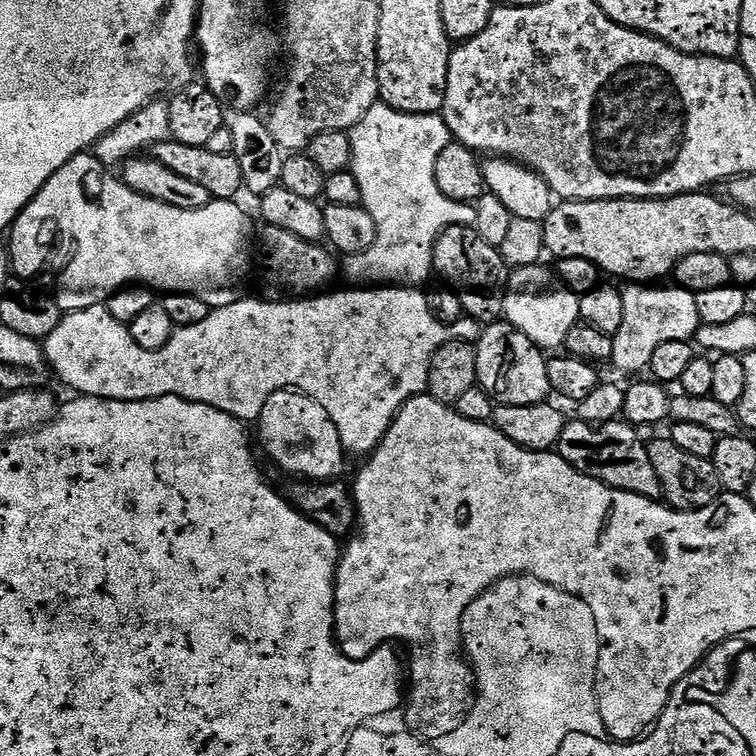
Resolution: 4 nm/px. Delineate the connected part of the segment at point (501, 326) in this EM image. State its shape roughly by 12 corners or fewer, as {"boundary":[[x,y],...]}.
{"boundary":[[492,322],[475,341],[479,387],[497,405],[549,399],[545,353]]}

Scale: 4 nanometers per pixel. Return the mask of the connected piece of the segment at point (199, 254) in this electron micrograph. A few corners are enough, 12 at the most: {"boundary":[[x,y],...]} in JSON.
{"boundary":[[74,157],[12,223],[64,314],[142,284],[241,299],[252,220],[182,210]]}

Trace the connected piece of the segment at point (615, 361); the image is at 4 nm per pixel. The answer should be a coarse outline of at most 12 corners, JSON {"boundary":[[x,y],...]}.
{"boundary":[[627,285],[611,365],[643,373],[663,342],[693,339],[695,293]]}

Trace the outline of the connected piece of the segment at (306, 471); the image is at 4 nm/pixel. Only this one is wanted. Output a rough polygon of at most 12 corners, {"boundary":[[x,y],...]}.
{"boundary":[[295,389],[256,421],[286,473],[340,478],[347,455],[330,414]]}

